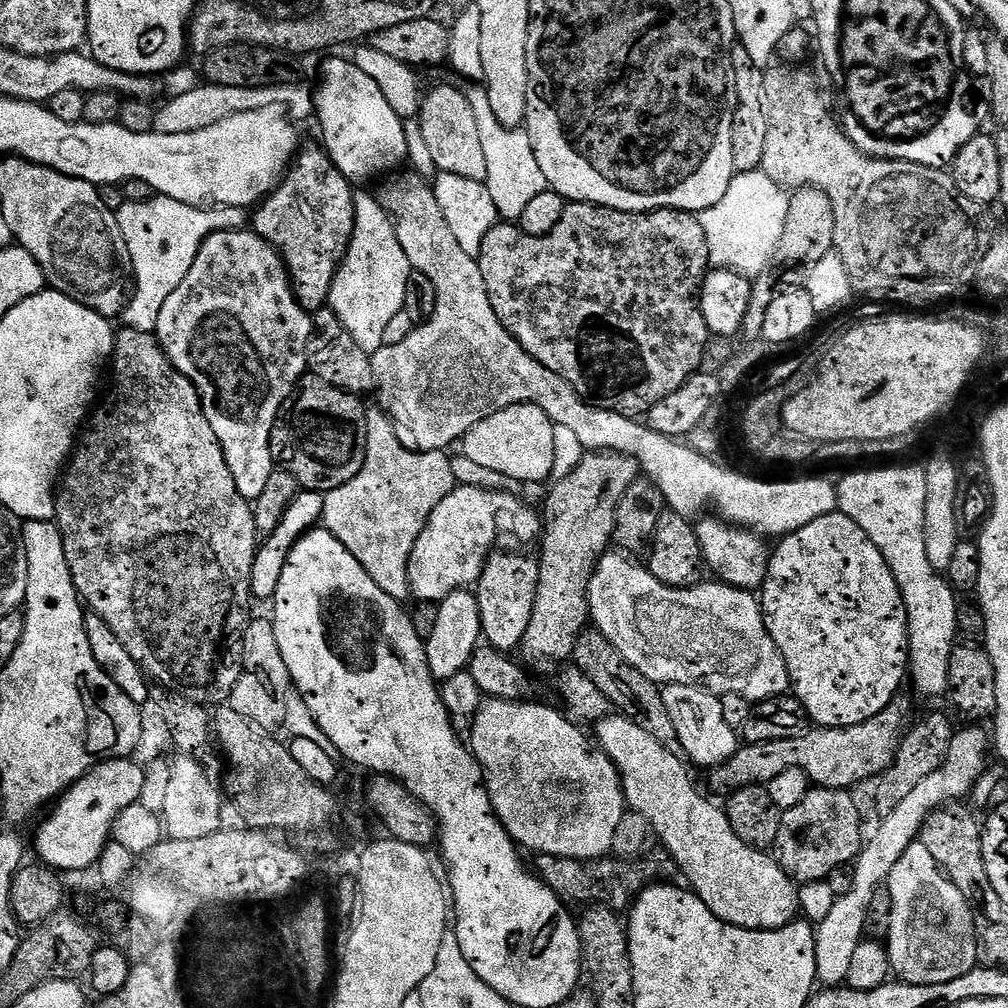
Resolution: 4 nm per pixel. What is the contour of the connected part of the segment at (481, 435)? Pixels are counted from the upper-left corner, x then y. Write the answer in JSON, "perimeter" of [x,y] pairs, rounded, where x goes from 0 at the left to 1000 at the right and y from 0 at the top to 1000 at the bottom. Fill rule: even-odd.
{"perimeter":[[[511,401],[486,415],[478,415],[458,438],[458,449],[472,461],[494,467],[503,474],[519,477],[521,481],[544,476],[550,466],[550,425],[548,416],[534,403]]]}

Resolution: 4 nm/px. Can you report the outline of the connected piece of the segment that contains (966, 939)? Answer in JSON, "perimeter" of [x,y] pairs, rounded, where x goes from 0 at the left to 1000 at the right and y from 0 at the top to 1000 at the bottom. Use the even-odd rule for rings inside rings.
{"perimeter":[[[907,835],[891,851],[891,859],[881,869],[879,880],[885,892],[885,906],[879,918],[881,952],[885,956],[885,968],[899,976],[938,976],[962,966],[970,958],[972,938],[968,936],[968,911],[956,885],[942,875],[942,871],[931,859],[927,847],[919,839]]]}

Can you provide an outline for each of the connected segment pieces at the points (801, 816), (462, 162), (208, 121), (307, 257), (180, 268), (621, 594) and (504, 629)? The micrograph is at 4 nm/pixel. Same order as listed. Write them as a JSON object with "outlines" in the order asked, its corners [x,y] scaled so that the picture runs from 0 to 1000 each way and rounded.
{"outlines":[[[[806,780],[792,800],[777,803],[768,851],[791,878],[810,877],[853,848],[859,825],[853,822],[853,802],[845,789],[835,782]]],[[[434,83],[426,86],[417,100],[417,135],[434,172],[455,173],[458,177],[481,180],[483,177],[481,150],[474,135],[474,122],[466,101],[455,86]]],[[[198,81],[185,93],[177,93],[164,100],[163,104],[158,104],[155,112],[154,130],[161,133],[188,133],[192,129],[204,129],[204,125],[212,125],[212,121],[220,121],[220,117],[261,107],[281,107],[294,121],[299,121],[298,119],[304,118],[305,115],[309,116],[313,109],[311,88],[306,88],[301,81],[278,83],[275,87],[237,87]]],[[[320,146],[304,147],[291,158],[282,178],[274,184],[273,188],[266,191],[253,207],[254,214],[252,210],[248,226],[274,245],[286,265],[296,300],[306,311],[313,312],[315,308],[326,305],[325,297],[331,276],[345,251],[353,219],[353,190],[350,180],[345,179],[339,169],[335,169],[335,165],[331,165]]],[[[158,192],[152,193],[150,198],[143,200],[123,201],[115,210],[115,215],[117,224],[121,224],[121,236],[125,236],[125,244],[129,248],[133,275],[133,289],[127,299],[127,305],[121,311],[121,317],[126,324],[149,330],[154,330],[157,312],[161,312],[161,304],[165,304],[165,296],[169,296],[169,292],[173,292],[173,288],[181,284],[181,276],[188,272],[188,264],[192,264],[192,256],[196,256],[196,248],[202,237],[213,230],[223,230],[229,226],[241,227],[248,218],[247,211],[241,206],[218,204],[213,208],[203,208]]],[[[604,546],[595,553],[591,559],[591,565],[587,568],[583,578],[583,609],[590,626],[596,627],[609,641],[609,645],[613,645],[613,649],[617,649],[617,653],[621,657],[625,657],[625,661],[629,661],[629,665],[633,665],[633,669],[641,669],[641,673],[645,673],[656,681],[661,679],[688,679],[707,688],[727,687],[745,696],[777,690],[783,686],[784,676],[780,665],[780,653],[776,653],[776,645],[772,645],[768,633],[764,633],[758,616],[758,605],[754,602],[753,594],[745,586],[737,583],[726,583],[723,579],[713,577],[705,577],[706,579],[695,577],[689,579],[688,583],[666,583],[653,577],[653,573],[649,573],[649,569],[644,567],[638,559],[630,560],[627,556],[630,555],[624,554],[615,546]]],[[[524,552],[484,553],[476,574],[470,580],[476,625],[483,642],[492,643],[501,649],[508,649],[516,642],[522,629],[522,621],[526,621],[526,609],[530,609],[530,593],[534,589],[534,573],[536,561]]]]}

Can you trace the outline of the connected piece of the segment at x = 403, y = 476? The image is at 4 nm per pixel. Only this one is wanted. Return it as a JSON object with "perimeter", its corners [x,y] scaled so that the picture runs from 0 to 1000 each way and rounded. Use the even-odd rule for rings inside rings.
{"perimeter":[[[369,403],[365,405],[363,454],[359,458],[359,466],[355,466],[355,470],[351,474],[347,474],[347,478],[335,482],[330,488],[324,489],[321,493],[320,523],[324,524],[327,530],[331,530],[331,534],[335,534],[335,538],[339,538],[339,542],[343,542],[343,546],[347,546],[347,550],[351,550],[351,554],[355,554],[355,558],[359,558],[359,565],[363,565],[363,569],[367,569],[367,573],[371,573],[371,577],[375,577],[375,581],[379,581],[379,585],[383,585],[383,589],[387,589],[387,593],[392,595],[401,597],[409,591],[409,578],[405,572],[405,563],[407,562],[407,550],[411,546],[411,538],[415,538],[415,530],[419,530],[427,510],[431,510],[431,502],[435,502],[435,498],[438,498],[438,494],[442,494],[442,490],[446,490],[448,485],[453,483],[453,478],[446,466],[447,458],[445,453],[443,447],[412,448],[403,442],[399,442],[388,417],[386,417],[382,409],[377,408],[376,404]]]}

